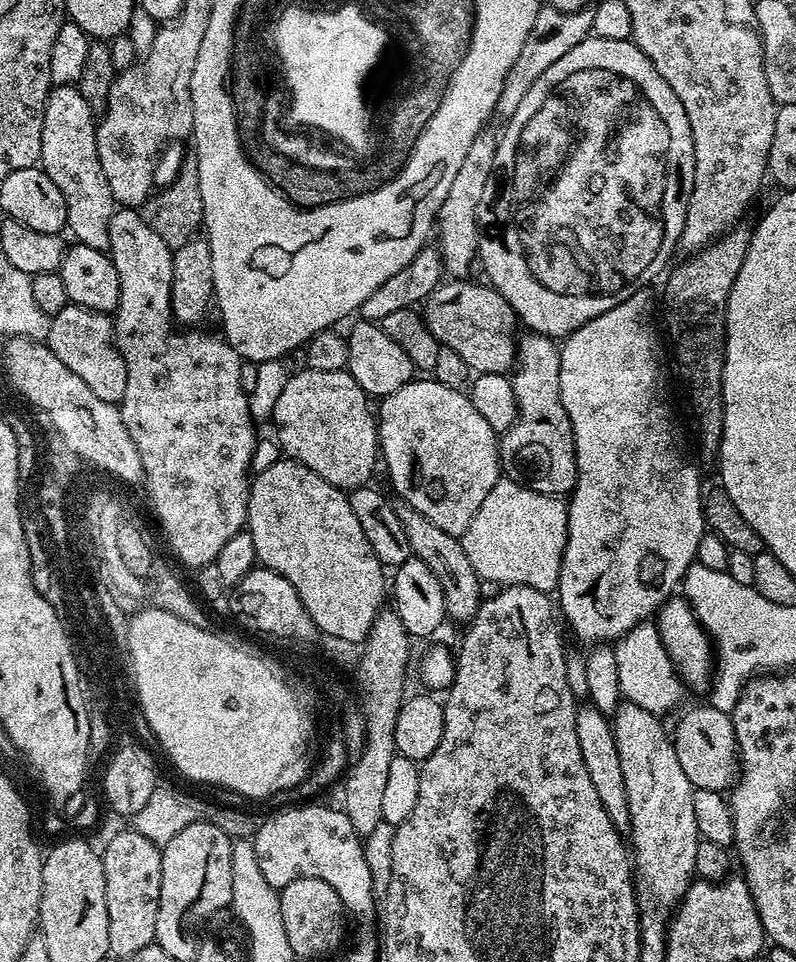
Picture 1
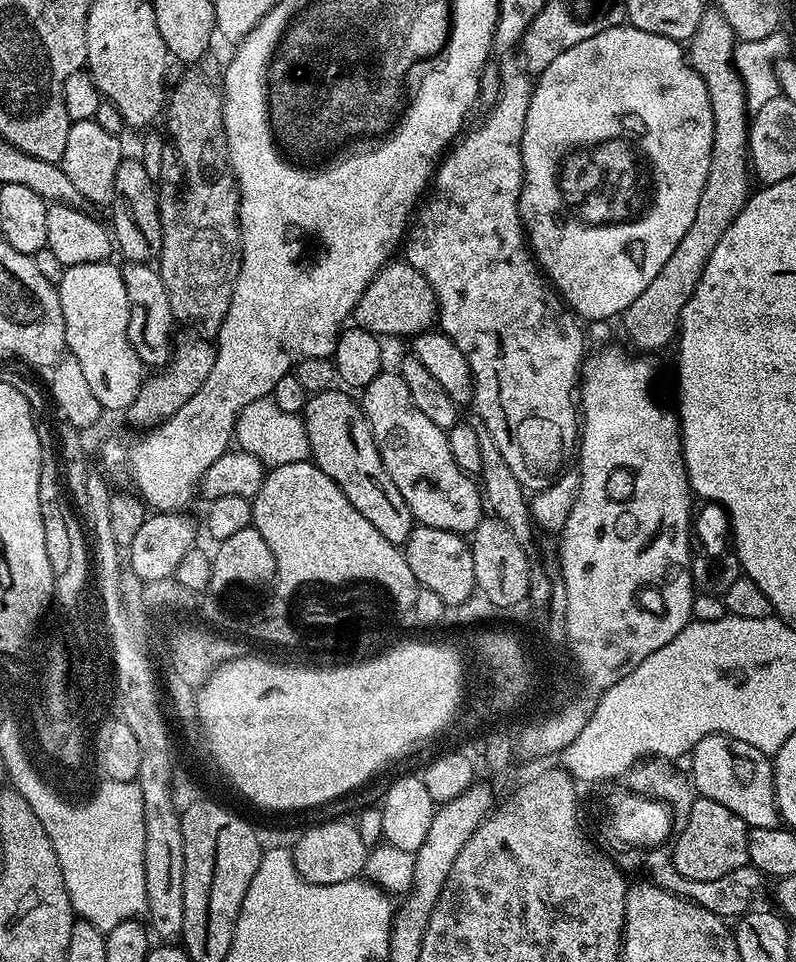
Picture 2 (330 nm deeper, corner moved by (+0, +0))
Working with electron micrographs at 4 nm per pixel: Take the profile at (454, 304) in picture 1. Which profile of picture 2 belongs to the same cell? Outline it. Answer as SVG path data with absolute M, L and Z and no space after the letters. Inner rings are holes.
M389 262L381 268L380 273L366 286L362 298L356 304L354 313L355 327L375 332L381 338L387 336L405 336L411 338L419 332L427 332L437 323L438 309L434 290L406 262Z

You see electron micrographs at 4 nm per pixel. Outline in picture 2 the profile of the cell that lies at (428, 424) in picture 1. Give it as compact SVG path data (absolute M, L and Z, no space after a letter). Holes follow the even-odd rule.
M381 370L374 382L362 389L362 407L382 462L390 478L394 478L394 486L398 486L402 498L406 498L406 506L410 506L416 524L461 534L473 533L486 515L479 483L454 462L447 431L434 426L434 422L414 406L399 371L388 371Z

